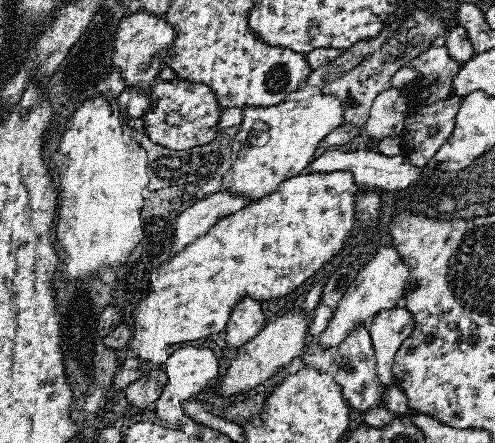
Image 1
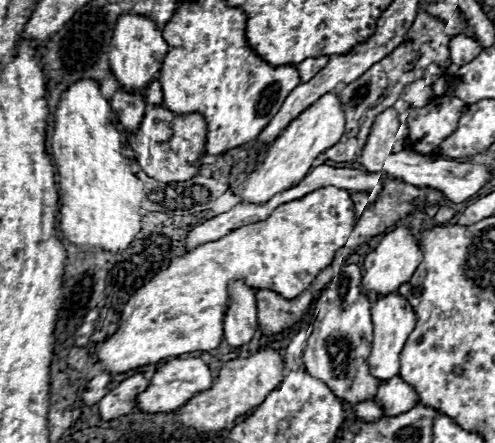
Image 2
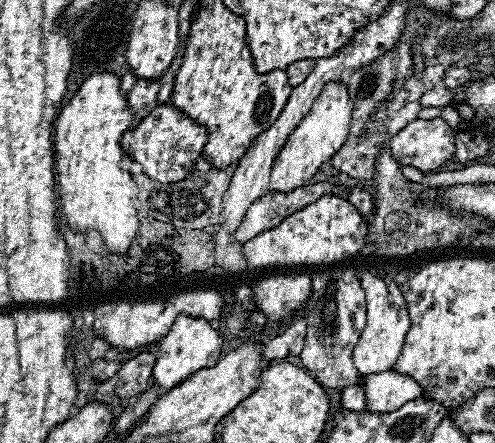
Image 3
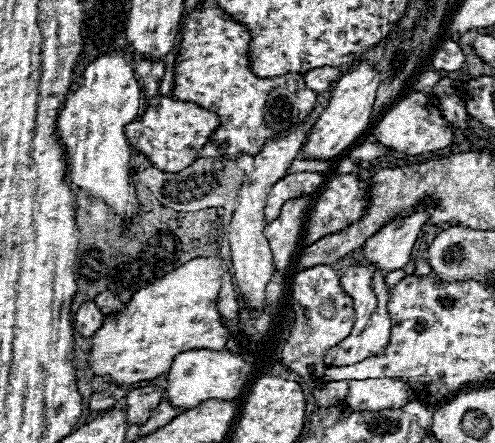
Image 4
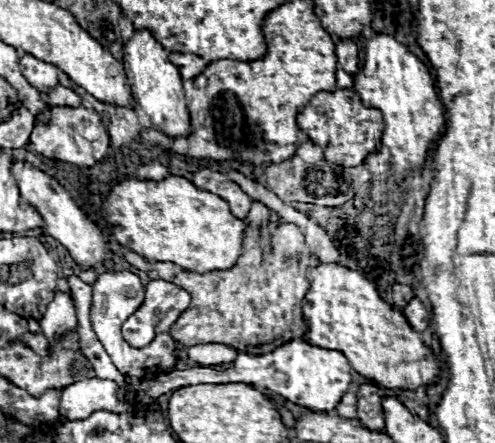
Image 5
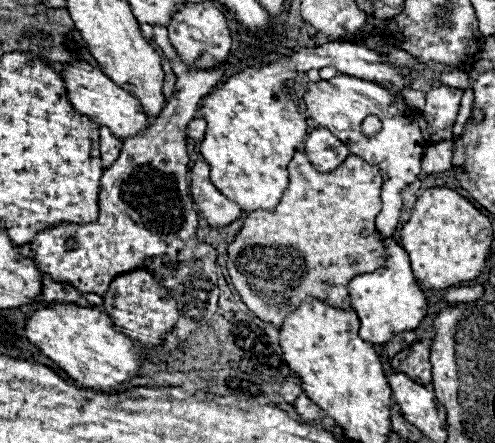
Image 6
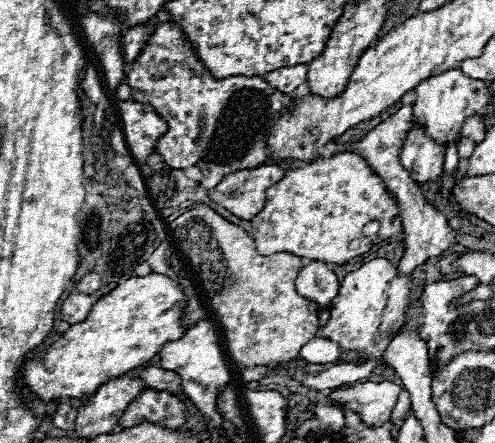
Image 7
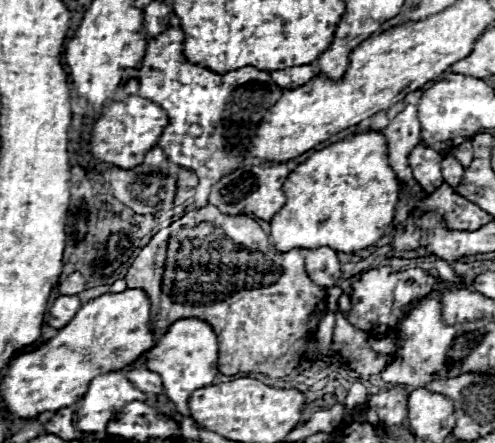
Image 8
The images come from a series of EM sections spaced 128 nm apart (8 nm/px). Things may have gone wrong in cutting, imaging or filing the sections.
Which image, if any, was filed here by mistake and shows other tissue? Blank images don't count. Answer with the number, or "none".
none

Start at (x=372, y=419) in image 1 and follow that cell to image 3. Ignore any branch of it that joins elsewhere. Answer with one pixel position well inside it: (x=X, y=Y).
(x=353, y=397)

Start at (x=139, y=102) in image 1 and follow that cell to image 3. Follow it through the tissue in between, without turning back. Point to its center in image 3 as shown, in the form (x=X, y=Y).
(x=143, y=98)

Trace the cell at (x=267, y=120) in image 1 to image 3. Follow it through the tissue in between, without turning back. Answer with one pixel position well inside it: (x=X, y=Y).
(x=319, y=135)

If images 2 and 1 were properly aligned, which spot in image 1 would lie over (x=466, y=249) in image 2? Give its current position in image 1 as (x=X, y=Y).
(x=461, y=260)

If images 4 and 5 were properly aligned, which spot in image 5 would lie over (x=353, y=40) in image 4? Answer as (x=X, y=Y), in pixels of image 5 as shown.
(x=154, y=23)

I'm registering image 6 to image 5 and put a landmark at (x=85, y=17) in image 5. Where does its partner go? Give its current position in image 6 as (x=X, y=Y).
(x=75, y=30)

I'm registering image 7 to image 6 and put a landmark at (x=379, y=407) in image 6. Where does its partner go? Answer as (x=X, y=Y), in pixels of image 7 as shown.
(x=91, y=378)

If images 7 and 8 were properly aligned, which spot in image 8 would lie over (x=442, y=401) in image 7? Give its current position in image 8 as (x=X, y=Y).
(x=449, y=397)

